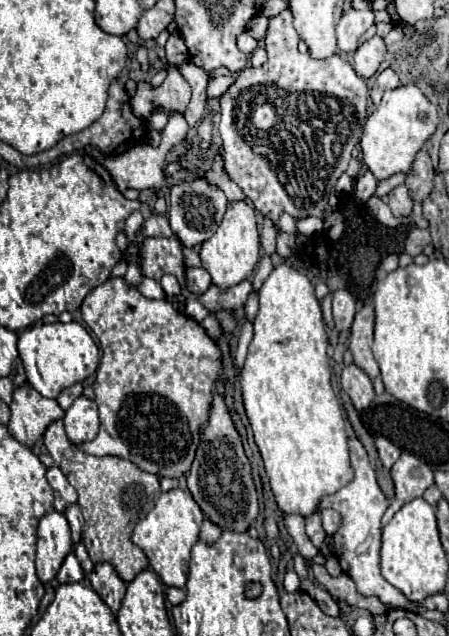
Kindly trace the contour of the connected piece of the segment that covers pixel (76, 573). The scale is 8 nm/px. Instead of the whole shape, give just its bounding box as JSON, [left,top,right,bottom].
[56,552,84,582]

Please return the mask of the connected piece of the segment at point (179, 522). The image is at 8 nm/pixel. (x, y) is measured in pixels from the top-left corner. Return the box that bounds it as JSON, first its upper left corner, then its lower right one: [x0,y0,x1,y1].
[132,488,204,588]

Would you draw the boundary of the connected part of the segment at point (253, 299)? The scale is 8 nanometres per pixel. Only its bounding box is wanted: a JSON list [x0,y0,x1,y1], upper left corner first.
[244,292,258,322]

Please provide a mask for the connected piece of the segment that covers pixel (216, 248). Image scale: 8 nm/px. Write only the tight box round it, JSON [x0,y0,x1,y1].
[200,202,260,288]

